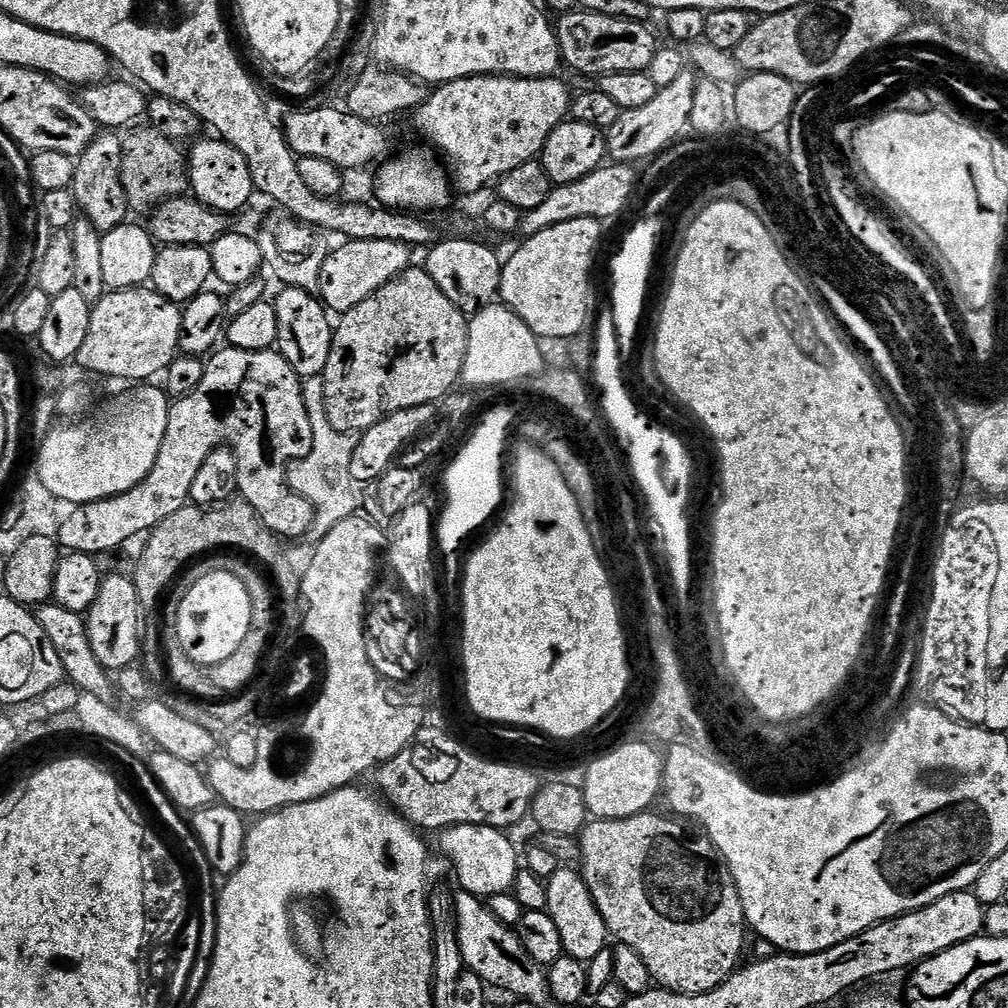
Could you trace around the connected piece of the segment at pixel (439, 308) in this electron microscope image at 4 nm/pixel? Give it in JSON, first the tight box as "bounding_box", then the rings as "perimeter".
{"bounding_box":[323,266,469,434],"perimeter":[[[409,266],[401,276],[370,294],[366,302],[343,313],[339,320],[332,333],[332,349],[323,375],[326,418],[334,430],[363,434],[395,412],[440,402],[461,383],[469,317],[438,290],[434,278],[423,267]]]}

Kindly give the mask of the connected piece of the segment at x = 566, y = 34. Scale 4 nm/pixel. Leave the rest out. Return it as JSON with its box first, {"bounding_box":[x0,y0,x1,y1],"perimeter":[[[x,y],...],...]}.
{"bounding_box":[555,10,658,78],"perimeter":[[[583,10],[563,13],[559,20],[555,25],[556,40],[560,43],[563,63],[584,76],[599,78],[619,72],[647,72],[650,62],[654,62],[658,41],[647,23]]]}

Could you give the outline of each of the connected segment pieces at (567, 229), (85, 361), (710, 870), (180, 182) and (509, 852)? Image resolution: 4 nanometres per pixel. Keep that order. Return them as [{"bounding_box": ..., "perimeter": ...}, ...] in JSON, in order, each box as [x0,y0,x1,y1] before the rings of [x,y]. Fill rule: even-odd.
[{"bounding_box":[499,218,602,338],"perimeter":[[[574,218],[574,222],[562,222],[558,226],[550,226],[538,234],[527,237],[523,241],[525,244],[509,260],[503,261],[500,269],[499,299],[504,307],[509,308],[514,314],[518,314],[518,318],[522,318],[522,322],[526,322],[526,326],[530,326],[530,330],[538,338],[576,338],[581,335],[580,331],[583,330],[584,323],[588,320],[588,303],[592,300],[592,284],[588,279],[592,276],[592,259],[595,258],[596,247],[600,244],[600,228],[602,228],[601,221],[594,218]]]},{"bounding_box":[75,286,183,382],"perimeter":[[[141,286],[139,288],[118,288],[105,292],[104,296],[97,304],[92,305],[90,314],[90,330],[86,333],[86,338],[82,342],[82,350],[78,350],[75,363],[81,364],[88,372],[97,372],[100,376],[113,376],[116,380],[132,380],[128,382],[148,382],[156,376],[163,373],[172,361],[176,359],[180,352],[179,335],[182,334],[183,311],[181,305],[175,304],[172,300],[167,300],[162,294],[158,294],[156,289],[151,286]]]},{"bounding_box":[578,810,746,996],"perimeter":[[[649,810],[639,812],[636,816],[627,816],[626,818],[618,818],[617,820],[601,820],[596,818],[585,824],[578,837],[580,844],[578,871],[580,875],[583,876],[584,882],[590,892],[590,898],[593,899],[598,914],[604,919],[609,933],[611,933],[619,943],[630,946],[630,950],[634,950],[638,954],[638,958],[642,958],[642,962],[644,962],[650,970],[653,981],[655,981],[661,989],[670,992],[679,992],[681,996],[706,994],[710,990],[717,988],[719,984],[724,983],[741,963],[740,951],[744,948],[746,921],[744,911],[742,910],[740,895],[736,889],[736,883],[732,881],[732,876],[729,874],[724,861],[718,858],[716,849],[712,847],[711,840],[700,834],[697,834],[697,836],[687,836],[687,834],[684,833],[683,826],[675,824],[675,822],[680,822],[677,822],[675,819],[672,819],[673,821],[667,820],[664,816],[655,816],[654,813],[655,811]]]},{"bounding_box":[122,127,190,213],"perimeter":[[[137,127],[123,137],[122,186],[126,186],[128,207],[133,213],[155,210],[176,196],[185,195],[190,188],[190,173],[186,152],[177,141],[166,138],[157,128]],[[148,208],[148,209],[147,209]]]},{"bounding_box":[439,824,518,898],"perimeter":[[[456,824],[439,833],[440,848],[456,871],[459,887],[481,898],[507,893],[516,883],[518,848],[507,840],[505,833],[485,824]]]}]

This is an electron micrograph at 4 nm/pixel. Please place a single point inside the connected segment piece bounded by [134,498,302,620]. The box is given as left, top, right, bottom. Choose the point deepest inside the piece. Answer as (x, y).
(193, 531)

